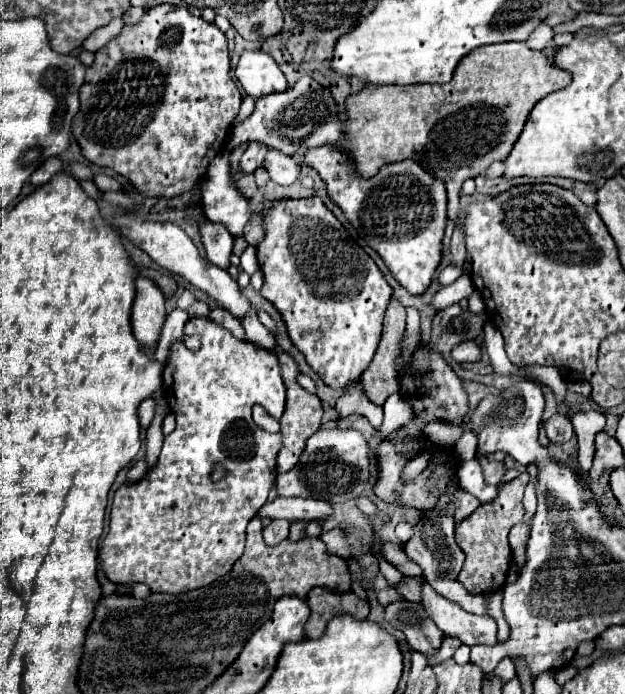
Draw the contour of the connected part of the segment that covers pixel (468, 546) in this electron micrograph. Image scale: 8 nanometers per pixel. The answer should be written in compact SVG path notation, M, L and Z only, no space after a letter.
M521 474L511 482L505 482L501 486L499 496L493 502L481 504L471 516L463 518L457 526L455 526L455 540L459 544L459 548L465 552L465 564L457 576L457 582L461 582L465 586L467 592L471 594L495 594L505 586L507 580L507 572L511 568L511 548L507 542L507 534L509 530L519 524L525 516L525 508L523 508L523 490L529 482L529 474Z

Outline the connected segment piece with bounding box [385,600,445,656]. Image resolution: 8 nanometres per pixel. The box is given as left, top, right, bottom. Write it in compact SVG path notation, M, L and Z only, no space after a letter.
M395 600L385 606L385 620L401 630L409 642L409 646L425 656L431 656L443 642L443 632L425 616L421 604L413 604L409 600Z

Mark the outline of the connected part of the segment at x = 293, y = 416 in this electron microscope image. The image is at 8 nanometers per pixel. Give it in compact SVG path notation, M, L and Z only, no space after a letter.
M277 354L277 358L281 360L281 372L283 372L283 380L285 380L285 386L287 386L287 406L285 406L285 412L283 412L283 416L279 420L283 446L281 446L279 454L277 454L277 472L287 472L289 468L293 468L293 464L297 464L297 460L299 460L299 456L303 452L305 440L313 432L319 430L321 416L323 416L323 406L321 406L321 400L315 394L309 394L305 388L299 386L299 382L297 382L297 376L301 374L299 364L289 354Z

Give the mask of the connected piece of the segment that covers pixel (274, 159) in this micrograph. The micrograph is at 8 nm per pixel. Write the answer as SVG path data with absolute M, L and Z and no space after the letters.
M277 150L267 152L263 168L269 172L271 180L281 186L289 186L301 178L301 164L297 164L291 156Z

